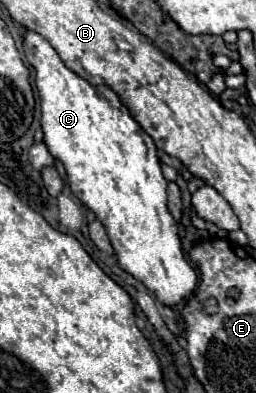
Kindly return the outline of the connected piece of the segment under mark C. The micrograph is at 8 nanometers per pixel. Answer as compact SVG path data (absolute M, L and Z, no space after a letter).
M27 32L25 34L25 56L27 56L27 62L33 66L35 70L35 86L39 90L39 96L41 96L41 128L43 128L43 134L45 134L45 146L49 150L49 154L53 158L59 158L65 166L65 172L67 172L67 184L73 192L73 196L77 196L83 206L87 206L105 226L107 234L109 234L109 240L111 240L111 246L113 246L113 252L117 256L117 264L121 270L129 272L135 280L143 282L155 296L157 296L157 302L161 302L163 306L169 306L169 308L175 308L177 304L185 304L193 294L195 294L195 288L197 288L197 274L195 270L191 268L191 264L187 262L185 254L183 254L183 248L181 248L181 238L179 238L179 228L177 228L177 222L173 220L173 216L169 214L167 210L167 180L163 178L163 172L161 172L161 164L159 164L159 158L157 158L157 148L151 140L149 134L143 132L143 128L131 118L129 110L121 104L119 96L107 88L107 86L91 86L89 82L85 82L81 76L77 76L75 72L71 72L59 58L59 54L55 52L55 48L39 34L35 32Z

